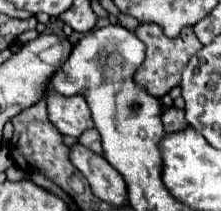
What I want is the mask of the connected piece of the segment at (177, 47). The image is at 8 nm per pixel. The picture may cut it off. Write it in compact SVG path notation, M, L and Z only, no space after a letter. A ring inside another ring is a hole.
M141 23L141 25L137 27L135 35L145 43L145 47L147 47L147 57L145 57L141 69L137 69L137 73L133 75L133 81L135 81L139 87L143 87L149 95L161 99L161 97L167 95L173 87L179 85L179 79L181 79L179 73L181 73L181 71L185 69L185 65L189 63L189 57L193 57L203 45L201 45L199 39L195 37L193 27L185 27L179 37L169 39L169 37L163 35L163 31L161 31L159 25L155 25L155 23ZM167 65L171 65L175 73L169 73L169 71L167 71Z

